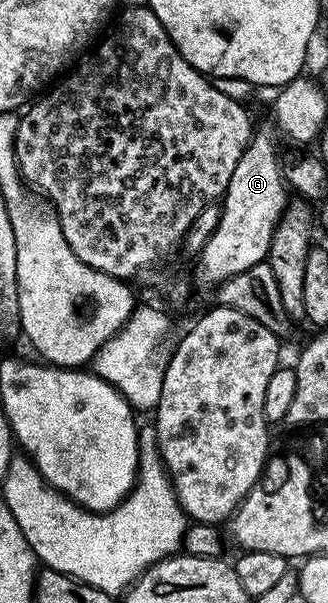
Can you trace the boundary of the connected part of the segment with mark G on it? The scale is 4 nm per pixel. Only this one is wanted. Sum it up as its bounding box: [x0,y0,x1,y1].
[197,134,289,285]

